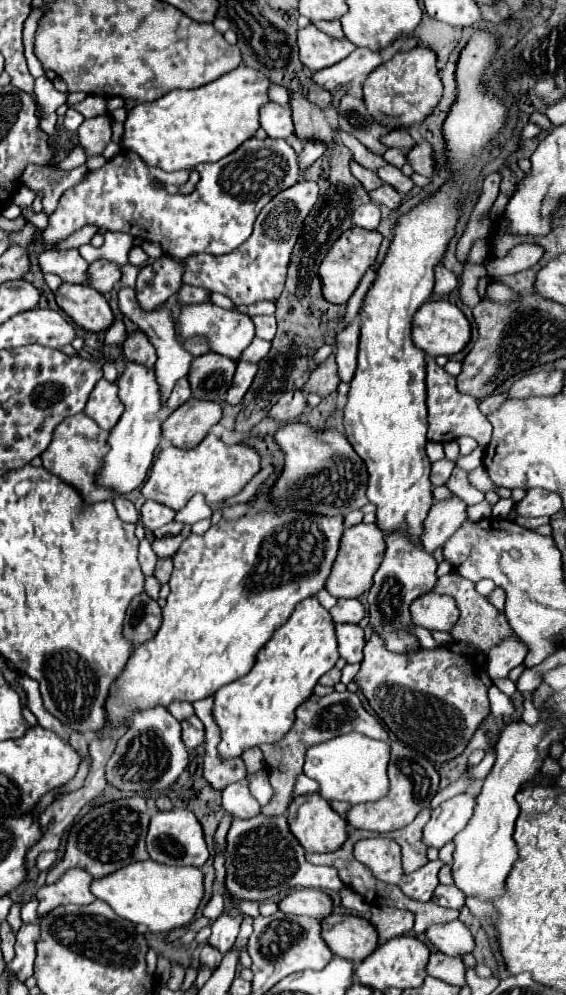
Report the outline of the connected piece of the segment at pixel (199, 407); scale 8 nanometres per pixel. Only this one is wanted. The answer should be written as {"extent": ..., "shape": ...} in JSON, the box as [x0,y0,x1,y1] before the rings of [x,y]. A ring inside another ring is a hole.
{"extent":[163,401,221,449],"shape":[[[185,401],[163,423],[163,437],[179,449],[197,447],[207,431],[219,423],[221,405],[213,401]]]}

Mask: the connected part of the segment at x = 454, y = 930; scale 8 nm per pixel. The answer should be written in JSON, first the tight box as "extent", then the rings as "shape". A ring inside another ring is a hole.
{"extent":[425,921,473,957],"shape":[[[449,921],[447,925],[433,925],[425,931],[425,937],[445,955],[459,957],[473,951],[473,937],[469,929],[459,921]]]}

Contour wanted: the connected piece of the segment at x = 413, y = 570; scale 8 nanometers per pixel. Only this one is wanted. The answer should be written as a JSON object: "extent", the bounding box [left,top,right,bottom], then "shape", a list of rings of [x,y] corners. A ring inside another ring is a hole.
{"extent":[367,533,437,655],"shape":[[[393,533],[385,537],[387,551],[383,557],[383,563],[379,571],[375,573],[375,583],[369,589],[367,595],[367,613],[369,613],[369,627],[373,633],[383,637],[385,647],[389,651],[409,655],[417,653],[421,649],[417,635],[413,633],[413,619],[411,619],[411,603],[417,597],[423,597],[425,593],[433,591],[433,585],[437,583],[437,561],[423,549],[411,545],[405,535]]]}

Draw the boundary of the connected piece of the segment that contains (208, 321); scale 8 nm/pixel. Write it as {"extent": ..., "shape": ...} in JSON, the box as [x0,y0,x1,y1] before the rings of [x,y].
{"extent":[179,303,255,359],"shape":[[[205,303],[205,305],[189,305],[181,309],[179,315],[179,333],[183,339],[189,339],[193,335],[203,335],[209,339],[209,345],[215,353],[221,353],[225,357],[231,359],[239,359],[239,355],[243,353],[243,349],[253,341],[255,337],[255,327],[249,315],[243,315],[239,311],[229,311],[229,309],[221,309],[213,303]]]}

